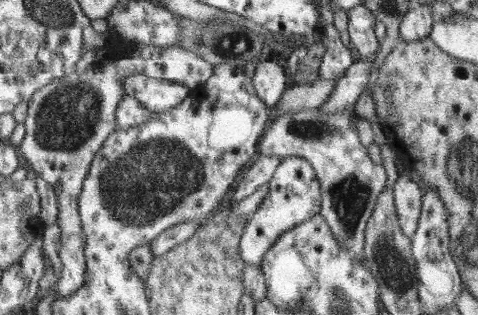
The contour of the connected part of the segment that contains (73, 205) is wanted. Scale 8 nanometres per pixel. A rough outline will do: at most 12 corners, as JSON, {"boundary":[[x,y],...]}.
{"boundary":[[114,31],[111,60],[31,97],[20,151],[57,192],[59,297],[85,285],[80,198],[119,127],[122,80],[190,90],[216,65]]}

